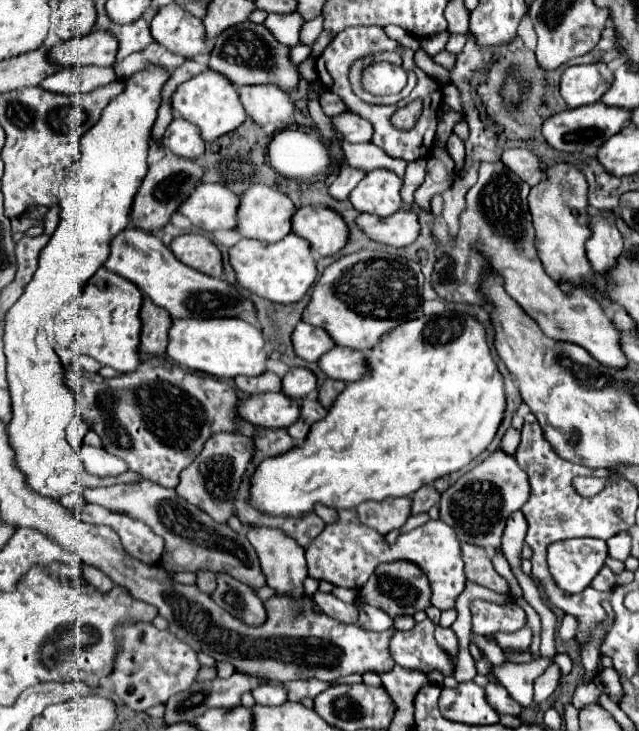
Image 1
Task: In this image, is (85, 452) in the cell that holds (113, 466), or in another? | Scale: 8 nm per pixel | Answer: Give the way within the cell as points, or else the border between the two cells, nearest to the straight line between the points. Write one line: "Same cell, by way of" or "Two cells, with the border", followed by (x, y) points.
Same cell, by way of (99, 462)

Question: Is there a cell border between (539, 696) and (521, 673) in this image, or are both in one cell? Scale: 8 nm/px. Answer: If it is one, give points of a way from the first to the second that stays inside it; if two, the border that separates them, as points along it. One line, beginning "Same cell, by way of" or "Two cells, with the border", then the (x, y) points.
Two cells, with the border (533, 706), (533, 685), (535, 679), (541, 676), (546, 671), (546, 668), (553, 663)

